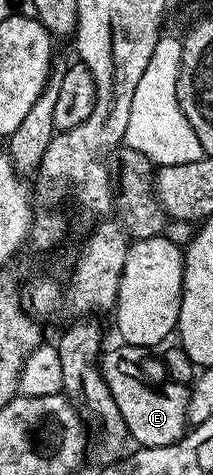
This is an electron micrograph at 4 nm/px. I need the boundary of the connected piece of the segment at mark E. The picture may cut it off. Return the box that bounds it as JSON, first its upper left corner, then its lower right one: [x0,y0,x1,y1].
[100,343,190,448]

